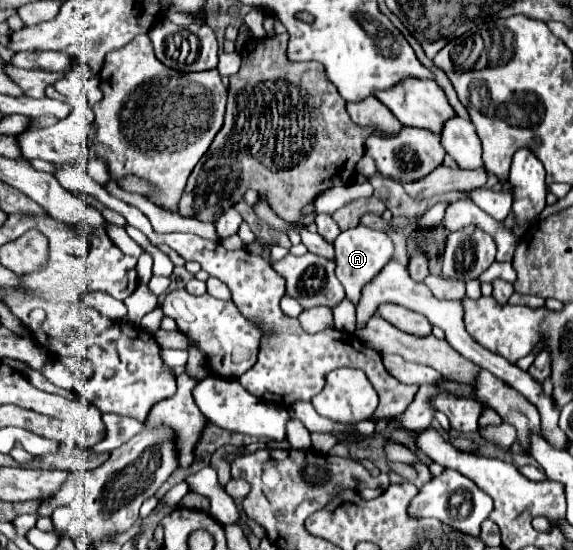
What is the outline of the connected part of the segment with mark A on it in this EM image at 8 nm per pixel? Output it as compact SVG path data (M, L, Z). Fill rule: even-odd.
M363 224L349 228L345 232L341 232L335 242L335 274L339 278L339 282L343 284L347 298L353 304L359 304L361 298L361 290L389 264L389 260L393 258L393 242L385 232L367 228Z

